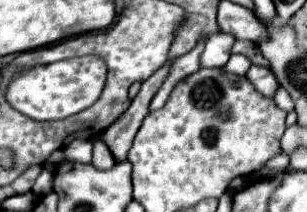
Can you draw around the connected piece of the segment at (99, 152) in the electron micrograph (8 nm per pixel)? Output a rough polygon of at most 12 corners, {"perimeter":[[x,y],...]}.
{"perimeter":[[101,139],[93,141],[93,165],[111,169],[115,159]]}

